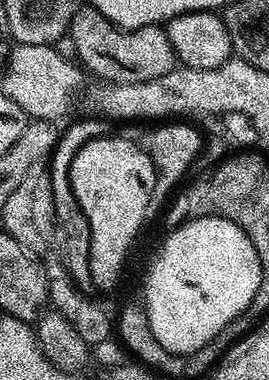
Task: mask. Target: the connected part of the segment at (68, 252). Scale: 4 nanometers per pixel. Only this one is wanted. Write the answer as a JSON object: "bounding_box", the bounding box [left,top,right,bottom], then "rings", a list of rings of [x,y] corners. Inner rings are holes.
{"bounding_box":[49,117,108,292],"rings":[[[102,117],[99,118],[83,118],[80,122],[73,123],[67,131],[64,129],[60,133],[59,141],[55,143],[54,150],[49,155],[55,221],[58,233],[61,235],[61,242],[63,238],[63,258],[67,261],[67,269],[65,270],[75,286],[83,292],[95,290],[95,285],[89,272],[91,233],[89,232],[89,220],[85,220],[85,212],[81,212],[81,204],[71,187],[71,162],[77,156],[77,152],[81,152],[81,148],[85,144],[89,144],[94,138],[104,137],[108,133],[106,126],[108,123]]]}

